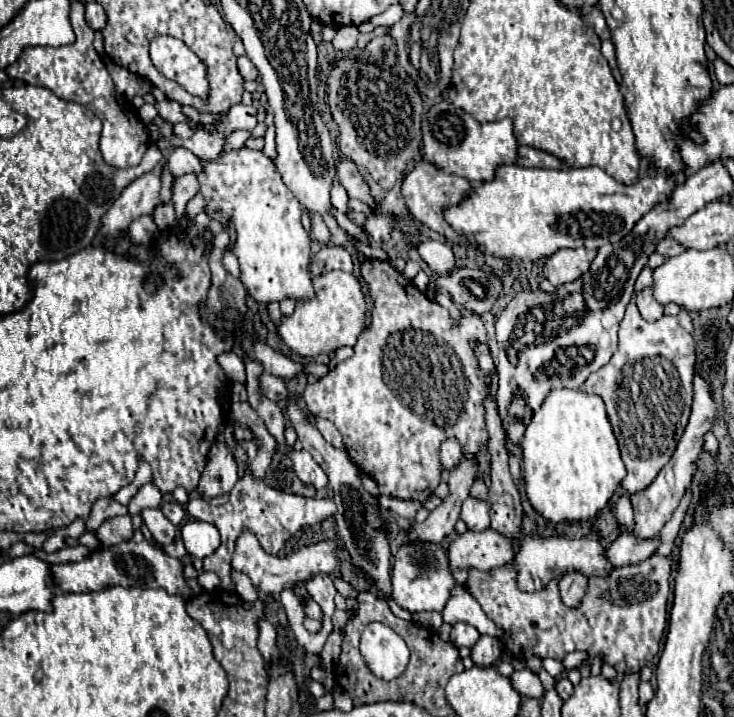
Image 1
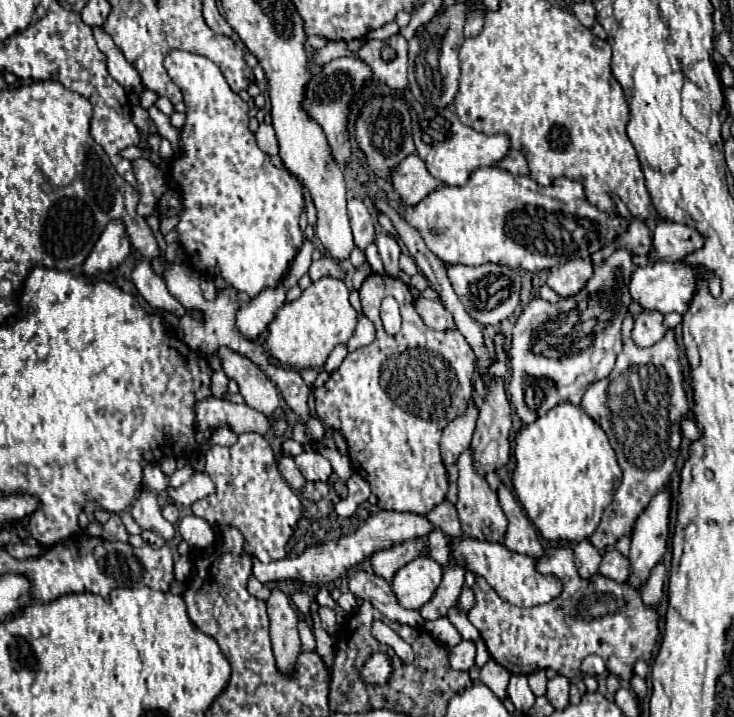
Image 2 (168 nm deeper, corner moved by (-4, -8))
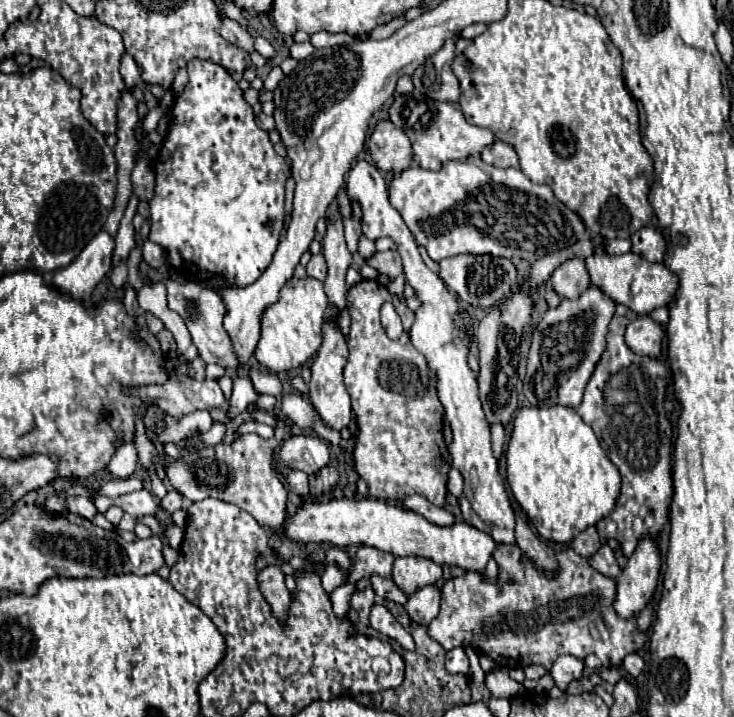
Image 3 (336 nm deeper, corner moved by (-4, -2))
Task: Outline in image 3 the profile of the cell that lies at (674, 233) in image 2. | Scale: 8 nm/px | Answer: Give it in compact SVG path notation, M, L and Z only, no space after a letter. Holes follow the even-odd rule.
M644 227L632 235L632 253L648 261L662 263L662 257L666 253L666 241L658 229Z

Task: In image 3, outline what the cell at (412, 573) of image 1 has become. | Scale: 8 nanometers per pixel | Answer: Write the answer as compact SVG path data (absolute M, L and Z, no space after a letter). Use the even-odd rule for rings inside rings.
M396 557L392 567L392 579L406 595L410 595L418 587L438 583L442 579L442 567L424 557Z

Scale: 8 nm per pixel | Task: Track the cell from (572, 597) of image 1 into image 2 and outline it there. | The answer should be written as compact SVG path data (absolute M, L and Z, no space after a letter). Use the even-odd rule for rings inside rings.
M582 541L574 547L574 553L576 553L576 569L578 569L578 575L582 579L590 579L592 575L598 573L598 565L602 561L600 553L594 549L594 545L590 541Z

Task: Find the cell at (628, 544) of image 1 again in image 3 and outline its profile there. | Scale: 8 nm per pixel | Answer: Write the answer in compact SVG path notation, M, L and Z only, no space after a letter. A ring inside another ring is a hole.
M602 545L588 561L602 575L608 575L608 577L618 577L620 575L618 563L614 559L614 551L610 549L610 545Z

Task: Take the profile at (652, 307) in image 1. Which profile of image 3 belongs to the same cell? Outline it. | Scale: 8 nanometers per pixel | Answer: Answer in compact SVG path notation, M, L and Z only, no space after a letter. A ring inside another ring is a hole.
M648 315L636 317L634 321L630 321L630 325L626 327L626 345L630 347L630 351L634 351L636 355L644 355L650 359L656 359L662 351L662 329L658 323L654 323Z

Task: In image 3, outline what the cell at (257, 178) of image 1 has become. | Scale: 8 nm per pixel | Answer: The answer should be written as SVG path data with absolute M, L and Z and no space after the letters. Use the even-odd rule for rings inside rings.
M192 59L186 69L190 81L170 107L170 129L154 163L156 185L154 197L150 199L152 225L148 239L158 243L166 251L168 263L192 281L224 277L238 287L246 287L270 265L280 243L286 217L284 183L290 177L290 167L284 157L276 155L268 133L256 125L252 107L224 67Z

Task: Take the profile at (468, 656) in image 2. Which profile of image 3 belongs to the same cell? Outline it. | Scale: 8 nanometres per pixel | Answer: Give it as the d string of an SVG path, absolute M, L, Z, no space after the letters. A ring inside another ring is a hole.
M462 647L450 649L446 653L446 671L450 675L468 675L468 655Z

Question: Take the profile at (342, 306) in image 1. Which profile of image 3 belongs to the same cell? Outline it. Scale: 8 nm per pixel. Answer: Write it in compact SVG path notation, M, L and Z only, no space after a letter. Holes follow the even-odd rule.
M288 279L280 289L280 299L268 305L260 317L260 341L254 349L256 361L272 373L284 373L300 367L318 351L322 343L322 323L336 315L328 303L324 285L318 279Z

